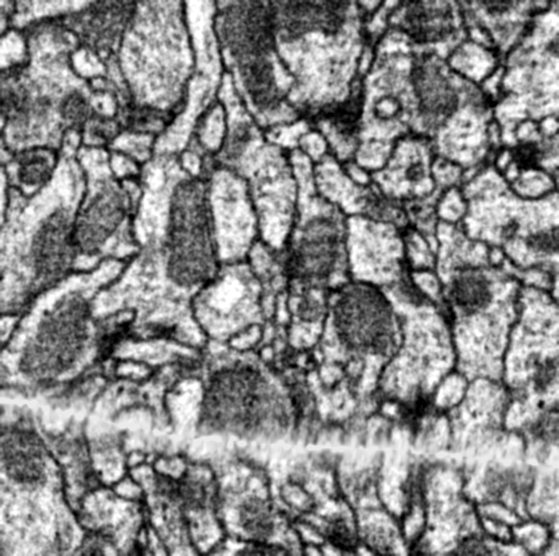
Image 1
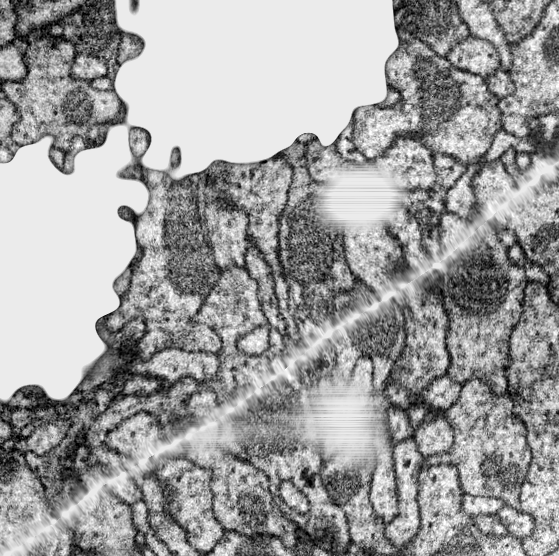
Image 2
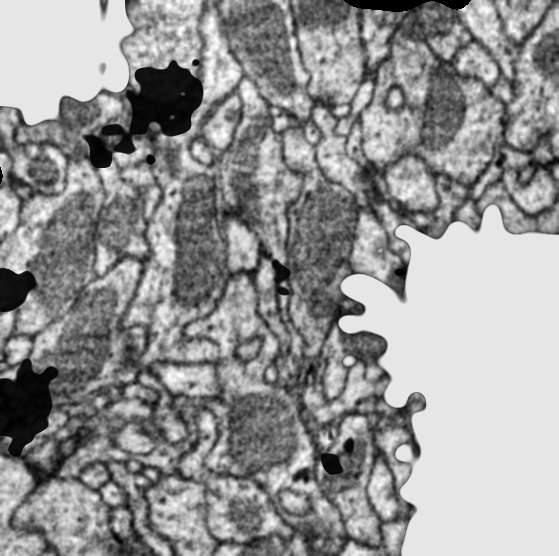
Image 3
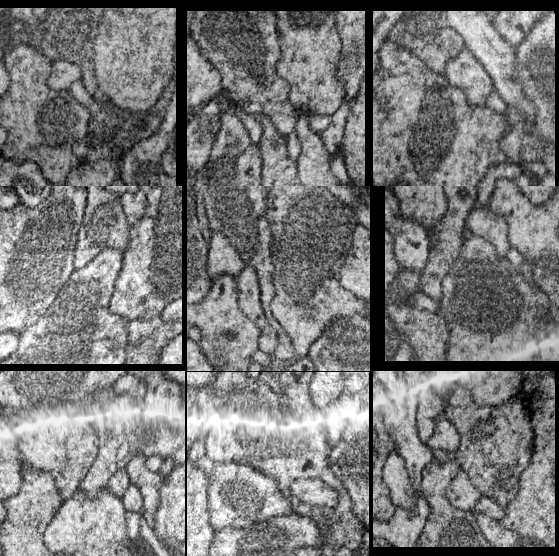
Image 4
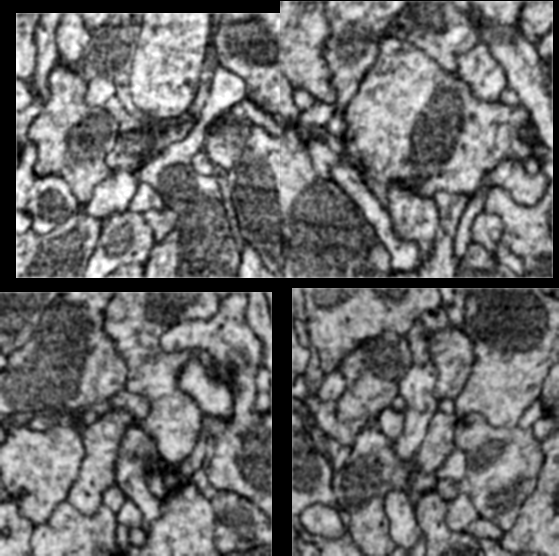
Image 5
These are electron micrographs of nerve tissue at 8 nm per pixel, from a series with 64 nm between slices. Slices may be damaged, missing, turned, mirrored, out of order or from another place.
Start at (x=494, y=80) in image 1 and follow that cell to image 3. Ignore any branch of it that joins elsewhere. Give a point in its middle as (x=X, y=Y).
(x=505, y=92)

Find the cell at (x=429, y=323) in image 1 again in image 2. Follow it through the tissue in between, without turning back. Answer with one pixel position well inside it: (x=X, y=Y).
(x=375, y=257)

